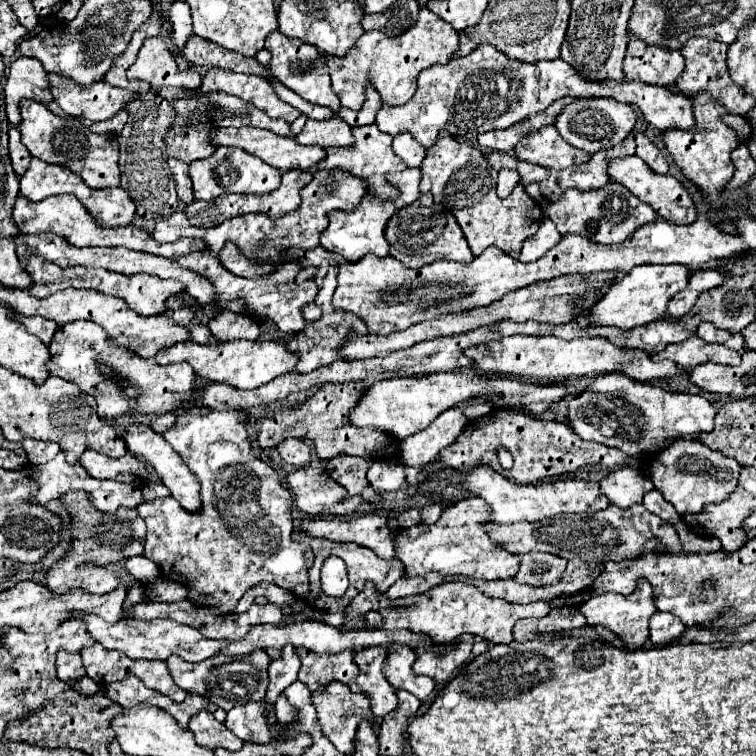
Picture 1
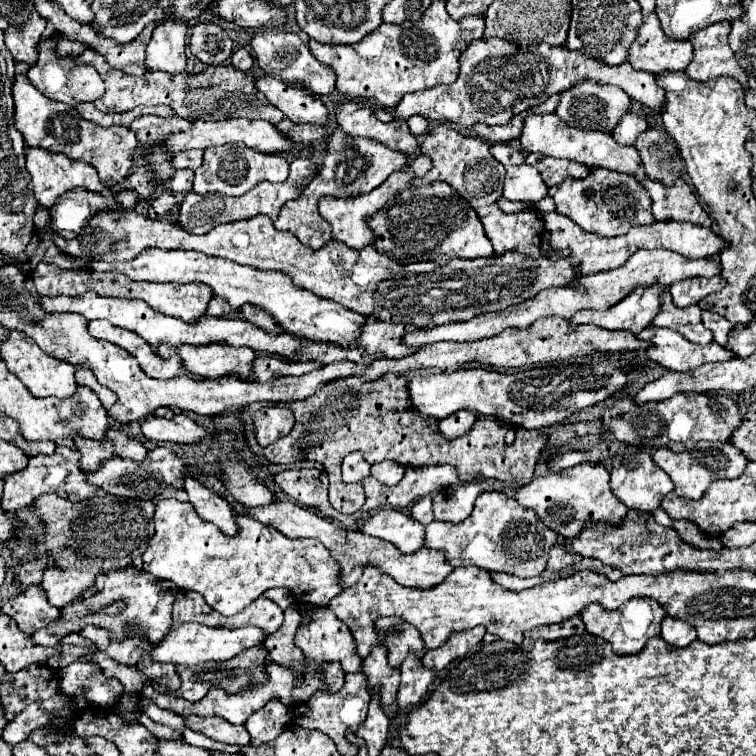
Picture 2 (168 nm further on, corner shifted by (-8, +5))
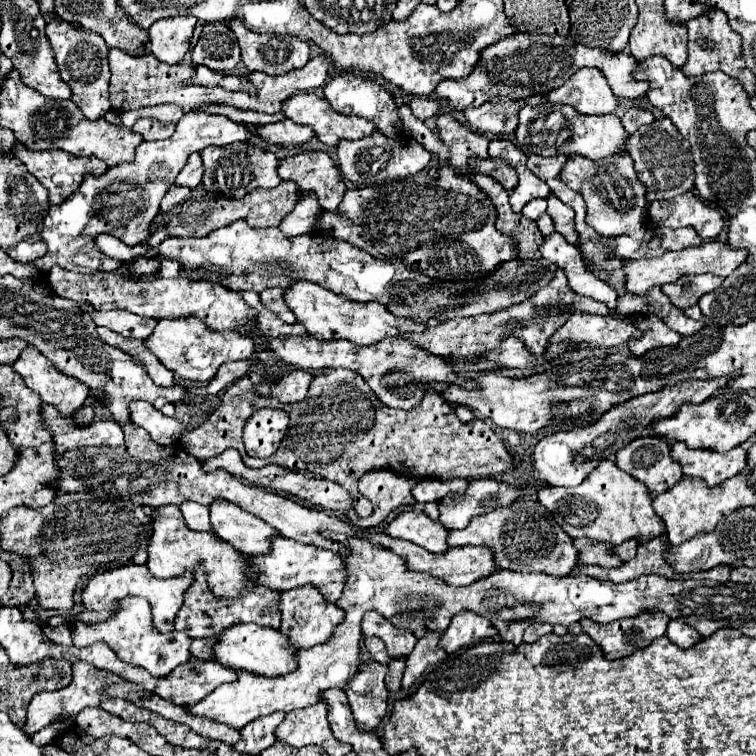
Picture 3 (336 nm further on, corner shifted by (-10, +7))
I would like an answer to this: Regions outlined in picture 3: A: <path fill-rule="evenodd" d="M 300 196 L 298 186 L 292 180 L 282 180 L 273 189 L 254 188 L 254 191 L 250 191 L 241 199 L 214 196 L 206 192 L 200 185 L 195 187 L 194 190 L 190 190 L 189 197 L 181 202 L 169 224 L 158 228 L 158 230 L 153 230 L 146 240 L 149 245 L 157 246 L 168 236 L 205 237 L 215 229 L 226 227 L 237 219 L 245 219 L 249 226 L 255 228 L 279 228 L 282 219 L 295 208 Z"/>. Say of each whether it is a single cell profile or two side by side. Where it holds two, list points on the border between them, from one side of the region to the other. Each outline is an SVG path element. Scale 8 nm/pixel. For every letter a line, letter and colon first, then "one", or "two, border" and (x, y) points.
A: one

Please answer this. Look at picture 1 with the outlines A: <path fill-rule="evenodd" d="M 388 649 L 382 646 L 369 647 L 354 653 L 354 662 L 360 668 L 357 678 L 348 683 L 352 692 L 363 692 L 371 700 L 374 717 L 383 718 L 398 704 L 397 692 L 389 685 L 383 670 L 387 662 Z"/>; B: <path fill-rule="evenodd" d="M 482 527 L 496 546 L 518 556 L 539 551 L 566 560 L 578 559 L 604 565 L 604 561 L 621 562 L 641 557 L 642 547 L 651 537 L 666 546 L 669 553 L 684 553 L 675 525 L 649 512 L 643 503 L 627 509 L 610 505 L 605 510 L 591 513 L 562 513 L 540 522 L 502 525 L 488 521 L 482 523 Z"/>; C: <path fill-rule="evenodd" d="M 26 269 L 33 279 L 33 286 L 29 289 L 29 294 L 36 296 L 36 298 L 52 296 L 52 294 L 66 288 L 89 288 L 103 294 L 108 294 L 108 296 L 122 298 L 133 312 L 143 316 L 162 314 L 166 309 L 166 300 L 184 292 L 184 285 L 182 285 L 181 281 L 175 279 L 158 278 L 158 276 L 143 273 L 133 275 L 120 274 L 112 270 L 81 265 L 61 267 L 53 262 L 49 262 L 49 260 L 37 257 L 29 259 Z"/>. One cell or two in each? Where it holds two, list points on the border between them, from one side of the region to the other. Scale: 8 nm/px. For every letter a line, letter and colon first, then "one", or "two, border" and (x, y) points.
A: one
B: one
C: one

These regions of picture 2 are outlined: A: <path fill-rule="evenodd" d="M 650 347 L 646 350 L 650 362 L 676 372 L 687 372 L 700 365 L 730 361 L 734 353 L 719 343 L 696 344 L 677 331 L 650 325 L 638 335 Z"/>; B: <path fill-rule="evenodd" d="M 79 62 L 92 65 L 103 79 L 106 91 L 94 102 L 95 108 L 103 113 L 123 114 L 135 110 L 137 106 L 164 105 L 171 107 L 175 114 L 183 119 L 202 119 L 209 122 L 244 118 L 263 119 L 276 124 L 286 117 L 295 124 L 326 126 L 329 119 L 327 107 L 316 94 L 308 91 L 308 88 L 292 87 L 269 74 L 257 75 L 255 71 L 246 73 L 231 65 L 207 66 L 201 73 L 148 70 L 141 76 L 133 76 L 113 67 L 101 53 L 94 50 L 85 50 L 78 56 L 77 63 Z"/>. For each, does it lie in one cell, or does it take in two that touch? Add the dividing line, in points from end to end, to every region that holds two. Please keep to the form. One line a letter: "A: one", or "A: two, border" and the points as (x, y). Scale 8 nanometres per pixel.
A: one
B: two, border (258, 75), (253, 84), (285, 116)

